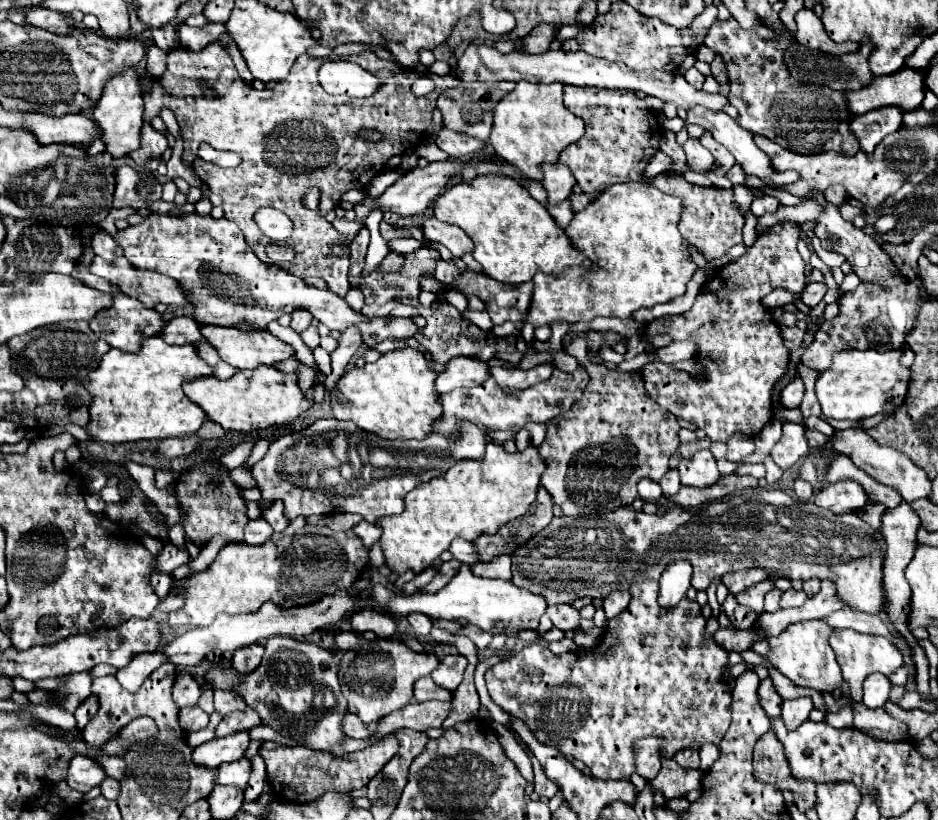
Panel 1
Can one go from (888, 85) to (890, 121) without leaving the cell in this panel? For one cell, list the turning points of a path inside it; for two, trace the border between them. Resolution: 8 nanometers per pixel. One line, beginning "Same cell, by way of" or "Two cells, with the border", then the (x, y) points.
Two cells, with the border (853, 116), (865, 115), (868, 114), (868, 111), (873, 111), (876, 109), (881, 109), (882, 107), (889, 106), (899, 107), (903, 111)

